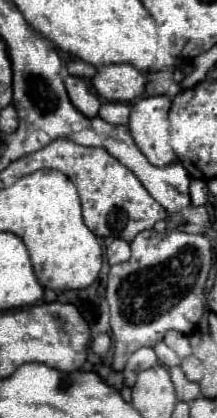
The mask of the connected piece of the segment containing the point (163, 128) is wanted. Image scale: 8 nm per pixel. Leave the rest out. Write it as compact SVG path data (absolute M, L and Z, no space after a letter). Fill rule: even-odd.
M167 95L143 97L131 107L129 131L139 145L141 153L157 167L171 165L177 155L171 147L169 115L171 99Z

